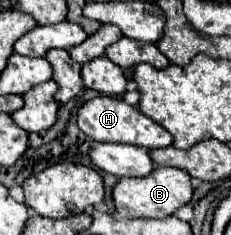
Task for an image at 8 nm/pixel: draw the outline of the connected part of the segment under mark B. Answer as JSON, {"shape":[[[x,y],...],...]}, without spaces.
{"shape":[[[155,167],[147,177],[123,177],[113,185],[113,203],[117,217],[131,219],[131,217],[169,217],[181,205],[189,203],[193,195],[191,177],[187,171],[175,167]]]}

